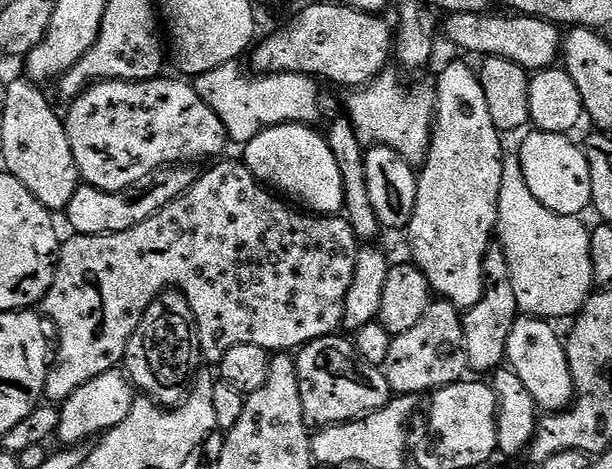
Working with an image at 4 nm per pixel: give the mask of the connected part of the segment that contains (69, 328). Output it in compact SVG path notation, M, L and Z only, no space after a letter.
M221 159L213 163L212 168L205 176L201 175L196 183L179 196L174 202L167 204L162 210L155 212L146 222L134 226L130 230L122 230L105 236L77 236L69 235L61 243L56 262L56 273L50 290L42 301L43 315L56 327L54 332L54 355L50 360L45 397L52 402L66 401L80 386L86 385L92 378L115 369L121 363L126 354L126 346L138 330L150 302L159 292L175 290L182 292L190 302L190 310L194 310L196 323L200 325L200 350L205 361L209 360L212 366L219 365L220 360L226 354L226 350L234 350L234 346L262 346L269 354L288 354L293 350L299 350L304 345L314 342L323 336L333 335L344 323L344 307L346 306L346 290L350 290L350 282L354 278L354 266L356 265L356 253L358 251L358 239L347 219L343 215L317 216L304 210L297 210L291 203L285 202L275 191L269 190L259 180L250 174L250 170L239 159Z

